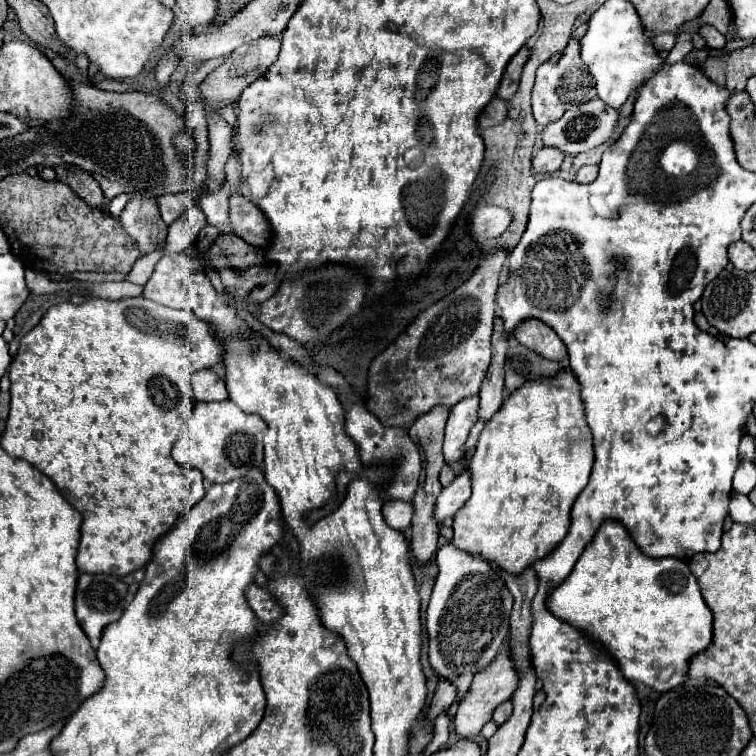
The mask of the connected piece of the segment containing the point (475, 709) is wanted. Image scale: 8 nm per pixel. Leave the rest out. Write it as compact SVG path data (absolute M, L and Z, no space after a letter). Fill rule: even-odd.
M506 642L506 646L500 648L498 656L480 672L476 672L474 680L472 680L472 686L470 690L466 692L466 696L458 702L458 712L454 716L454 728L456 728L456 734L460 738L474 738L480 734L482 726L492 718L492 712L496 706L500 706L502 702L510 700L512 694L516 692L518 688L518 672L514 668L514 660L512 660L512 654L510 654L510 646Z

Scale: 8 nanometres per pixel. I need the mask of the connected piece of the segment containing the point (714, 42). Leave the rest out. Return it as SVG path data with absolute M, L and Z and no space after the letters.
M702 26L700 28L700 34L706 38L706 42L708 42L708 48L718 48L718 50L722 50L724 46L726 46L726 36L722 36L714 26Z

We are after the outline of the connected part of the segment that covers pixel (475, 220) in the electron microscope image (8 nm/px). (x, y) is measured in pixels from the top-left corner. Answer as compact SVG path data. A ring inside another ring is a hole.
M478 206L472 214L470 222L470 234L480 242L486 244L506 232L506 228L512 224L512 212L508 208L500 206Z

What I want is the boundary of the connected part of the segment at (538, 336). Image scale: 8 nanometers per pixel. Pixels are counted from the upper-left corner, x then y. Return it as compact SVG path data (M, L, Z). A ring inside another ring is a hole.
M526 320L526 324L520 324L518 332L514 332L514 338L522 346L534 350L536 354L548 360L562 362L568 358L564 342L558 338L558 334L550 326L542 324L540 320Z

